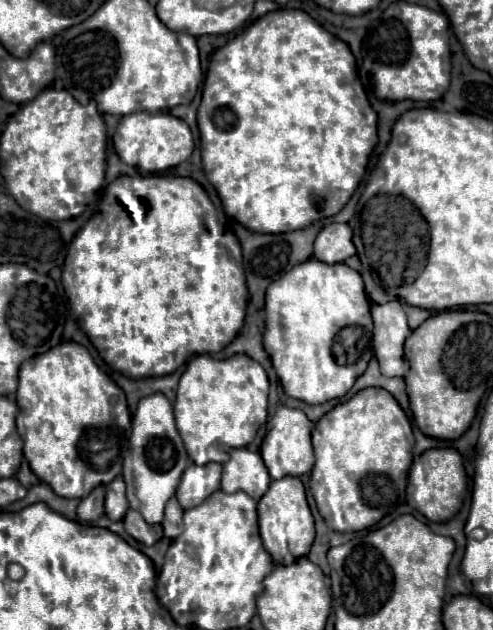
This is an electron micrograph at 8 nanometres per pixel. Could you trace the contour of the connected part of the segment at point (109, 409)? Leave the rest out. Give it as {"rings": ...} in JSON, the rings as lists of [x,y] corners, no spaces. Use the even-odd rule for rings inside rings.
{"rings":[[[61,342],[59,346],[47,350],[45,354],[25,360],[19,370],[16,402],[19,409],[16,429],[20,438],[23,438],[23,454],[31,466],[31,470],[39,476],[39,480],[49,484],[57,496],[83,498],[93,488],[110,483],[121,473],[121,470],[117,468],[119,460],[115,461],[109,470],[97,470],[79,457],[77,446],[83,436],[83,430],[109,428],[111,424],[117,428],[119,428],[119,424],[123,424],[123,428],[127,428],[127,432],[131,430],[131,414],[129,414],[129,408],[125,402],[123,390],[93,362],[93,358],[85,346],[73,344],[73,342]]]}

